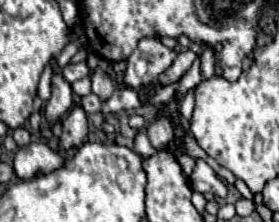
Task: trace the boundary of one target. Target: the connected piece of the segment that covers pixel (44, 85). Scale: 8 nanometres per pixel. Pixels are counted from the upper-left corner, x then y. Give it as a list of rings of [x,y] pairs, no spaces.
[[[51,59],[40,77],[40,81],[37,89],[37,96],[40,97],[44,102],[48,101],[51,97],[52,68],[56,64],[57,64],[57,60]]]

